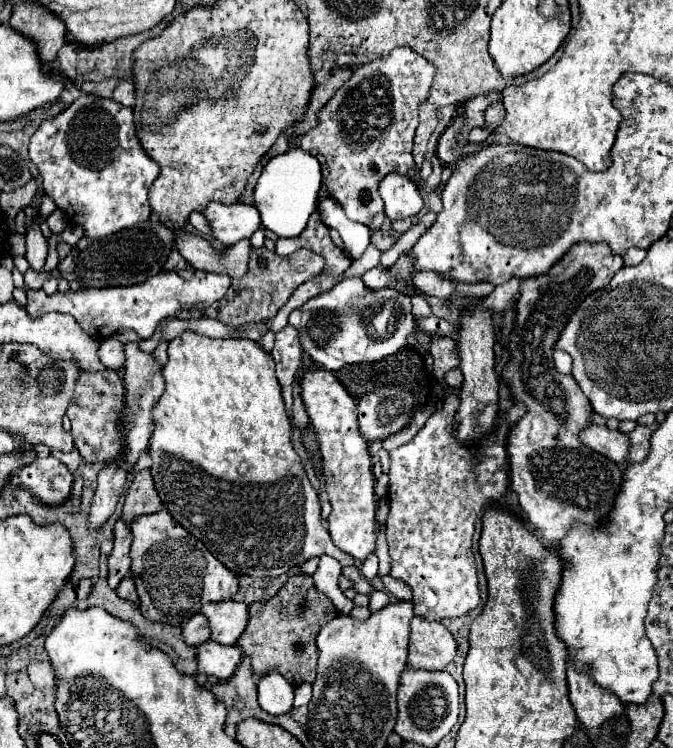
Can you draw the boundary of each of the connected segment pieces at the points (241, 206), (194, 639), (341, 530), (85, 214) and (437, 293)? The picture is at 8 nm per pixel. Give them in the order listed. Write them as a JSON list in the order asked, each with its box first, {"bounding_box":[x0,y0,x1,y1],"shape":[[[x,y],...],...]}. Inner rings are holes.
[{"bounding_box":[203,201,261,247],"shape":[[[211,201],[203,215],[211,227],[213,239],[225,247],[235,245],[239,239],[251,237],[257,229],[261,229],[259,211],[241,201],[231,205]]]},{"bounding_box":[181,613,209,647],"shape":[[[201,613],[193,615],[191,619],[187,619],[187,621],[181,625],[181,629],[183,629],[183,639],[185,639],[191,647],[199,647],[201,643],[209,641],[209,623],[207,623],[207,619],[205,619]]]},{"bounding_box":[301,369,375,561],"shape":[[[323,369],[307,371],[301,379],[301,397],[307,407],[309,419],[317,431],[321,457],[323,457],[323,477],[329,503],[333,507],[329,515],[329,535],[341,551],[355,559],[365,561],[375,551],[375,477],[373,463],[369,455],[369,443],[361,437],[357,423],[357,405],[345,387],[333,377],[333,373]]]},{"bounding_box":[29,93,159,237],"shape":[[[81,93],[65,111],[41,123],[29,141],[29,157],[41,173],[45,195],[85,231],[85,237],[107,237],[151,215],[147,191],[159,175],[159,165],[141,149],[131,107]]]},{"bounding_box":[413,271,455,297],"shape":[[[419,271],[413,277],[415,289],[419,289],[423,295],[433,295],[433,297],[449,297],[455,291],[455,285],[451,281],[441,279],[433,271]]]}]

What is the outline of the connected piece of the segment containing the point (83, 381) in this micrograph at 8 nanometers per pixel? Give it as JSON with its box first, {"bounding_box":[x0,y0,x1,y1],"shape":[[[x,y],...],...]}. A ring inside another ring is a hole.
{"bounding_box":[67,371,123,463],"shape":[[[115,371],[81,373],[75,393],[67,407],[67,417],[73,423],[73,439],[81,457],[87,463],[109,463],[119,455],[119,411],[123,409],[123,381]]]}

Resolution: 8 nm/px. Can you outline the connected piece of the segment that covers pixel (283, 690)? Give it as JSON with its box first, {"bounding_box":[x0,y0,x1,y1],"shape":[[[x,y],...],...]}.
{"bounding_box":[257,671,293,715],"shape":[[[277,671],[263,675],[257,683],[259,707],[271,715],[285,715],[293,709],[293,685]]]}

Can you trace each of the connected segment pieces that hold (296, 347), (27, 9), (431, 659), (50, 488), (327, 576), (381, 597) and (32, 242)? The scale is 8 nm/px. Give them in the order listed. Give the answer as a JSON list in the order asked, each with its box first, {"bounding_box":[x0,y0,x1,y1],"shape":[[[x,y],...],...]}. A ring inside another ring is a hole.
[{"bounding_box":[271,325,303,411],"shape":[[[287,325],[279,333],[275,333],[275,349],[271,355],[277,363],[277,379],[283,387],[283,399],[285,399],[287,411],[291,411],[291,407],[293,407],[291,383],[301,367],[301,357],[303,357],[303,349],[299,343],[299,331],[295,331],[295,327]]]},{"bounding_box":[9,1,65,65],"shape":[[[21,1],[13,7],[9,19],[11,29],[31,39],[37,47],[43,65],[49,65],[57,51],[65,45],[65,25],[59,17],[49,13],[45,7],[29,1]]]},{"bounding_box":[409,617,457,671],"shape":[[[421,617],[411,619],[411,643],[409,643],[409,665],[443,671],[457,653],[457,643],[447,627],[439,621],[425,621]]]},{"bounding_box":[19,455,73,503],"shape":[[[47,455],[25,465],[19,471],[19,481],[21,487],[37,495],[41,503],[63,503],[71,493],[73,475],[63,461]]]},{"bounding_box":[313,555,353,615],"shape":[[[321,555],[319,557],[319,567],[313,573],[315,587],[317,587],[319,593],[323,593],[323,595],[327,595],[331,599],[331,603],[335,605],[335,609],[341,615],[349,615],[351,609],[353,609],[353,601],[347,599],[343,595],[343,591],[339,589],[339,585],[337,585],[339,575],[341,575],[341,565],[335,559],[331,559],[327,555]]]},{"bounding_box":[369,591,389,611],"shape":[[[371,591],[369,593],[369,609],[371,611],[379,611],[379,609],[383,609],[385,605],[389,603],[389,597],[383,593],[383,591]]]},{"bounding_box":[25,213,47,271],"shape":[[[35,213],[33,217],[33,223],[29,225],[27,233],[25,233],[25,239],[27,239],[27,261],[31,265],[33,271],[43,271],[43,265],[45,265],[45,259],[47,259],[47,239],[43,237],[41,229],[39,229],[39,213]]]}]

